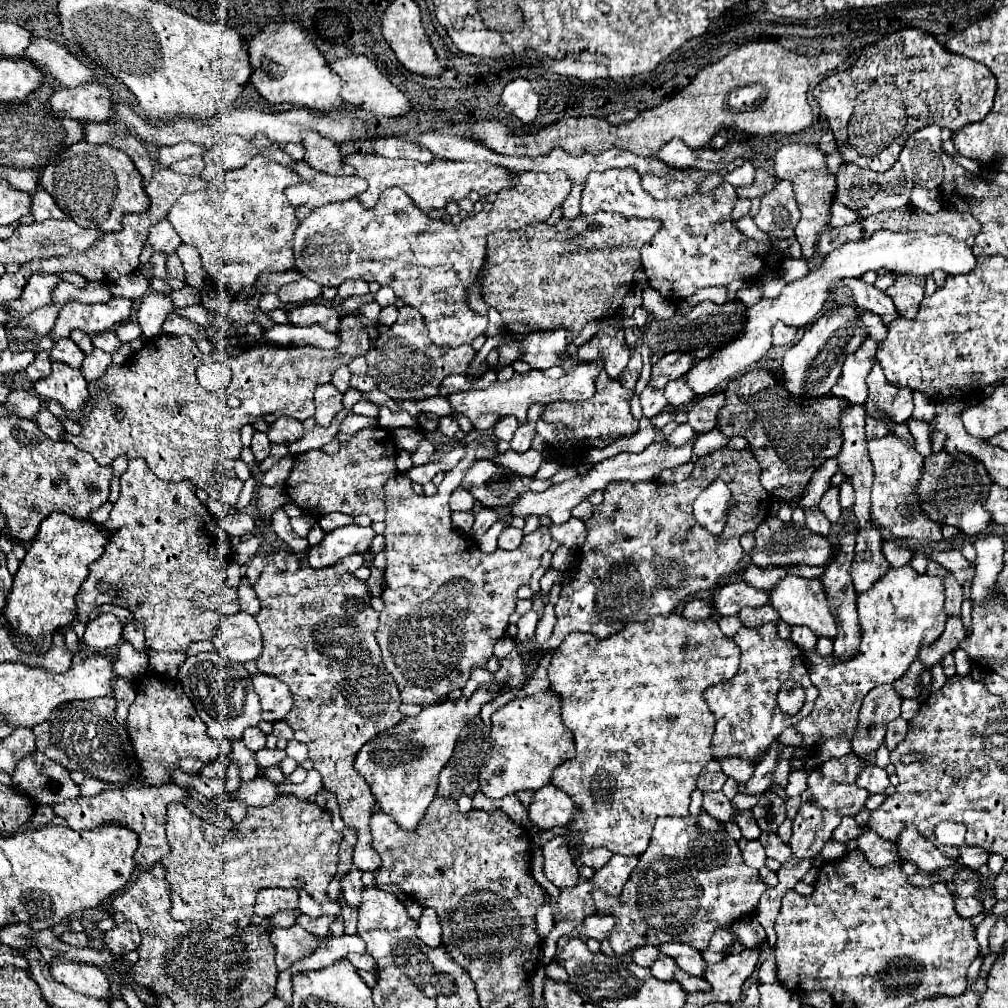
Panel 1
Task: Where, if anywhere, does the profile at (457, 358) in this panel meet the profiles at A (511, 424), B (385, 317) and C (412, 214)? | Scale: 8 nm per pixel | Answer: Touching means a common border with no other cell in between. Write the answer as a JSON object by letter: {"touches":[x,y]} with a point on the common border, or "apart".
{"A":"apart","B":{"touches":[396,317]},"C":{"touches":[428,330]}}

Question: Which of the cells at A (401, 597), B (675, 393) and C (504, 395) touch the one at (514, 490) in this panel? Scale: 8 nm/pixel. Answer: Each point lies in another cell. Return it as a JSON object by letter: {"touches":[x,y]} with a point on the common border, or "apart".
{"A":{"touches":[464,472]},"B":"apart","C":"apart"}

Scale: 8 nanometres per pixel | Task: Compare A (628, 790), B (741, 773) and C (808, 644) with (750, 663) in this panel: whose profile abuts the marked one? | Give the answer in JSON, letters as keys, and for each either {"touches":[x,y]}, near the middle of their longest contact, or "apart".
{"A":{"touches":[715,685]},"B":{"touches":[737,758]},"C":{"touches":[797,645]}}

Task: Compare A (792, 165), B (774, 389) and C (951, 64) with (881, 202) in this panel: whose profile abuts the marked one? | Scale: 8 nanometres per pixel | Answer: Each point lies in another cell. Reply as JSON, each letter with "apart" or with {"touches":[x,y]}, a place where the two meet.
{"A":{"touches":[835,187]},"B":"apart","C":{"touches":[859,166]}}

